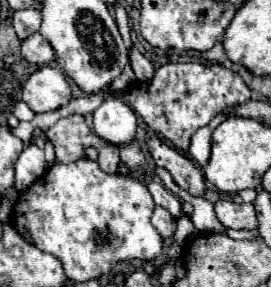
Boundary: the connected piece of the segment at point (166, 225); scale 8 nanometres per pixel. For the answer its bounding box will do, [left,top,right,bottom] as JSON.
[151,207,175,237]

